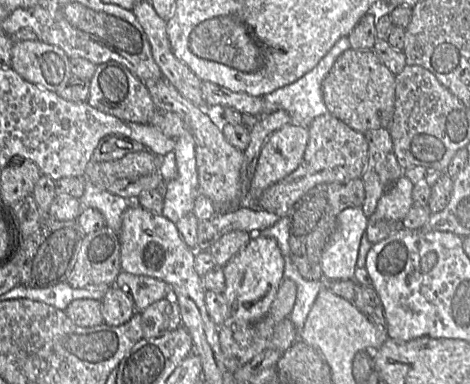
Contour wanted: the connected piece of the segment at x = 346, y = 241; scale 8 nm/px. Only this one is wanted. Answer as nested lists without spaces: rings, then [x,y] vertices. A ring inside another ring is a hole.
[[[362,207],[346,208],[337,217],[337,227],[321,256],[321,269],[325,279],[354,279],[362,234],[368,217]]]

